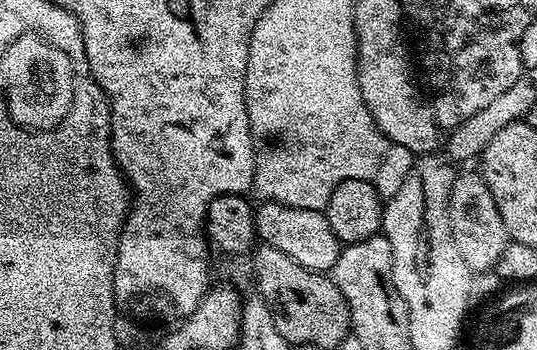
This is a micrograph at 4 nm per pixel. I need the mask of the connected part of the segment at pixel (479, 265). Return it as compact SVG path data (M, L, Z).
M460 171L456 175L449 194L448 216L454 245L457 246L462 261L474 274L490 273L497 258L501 258L509 237L505 230L505 222L501 222L501 210L497 210L497 202L493 202L493 194L489 194L489 186L482 171L463 173Z

